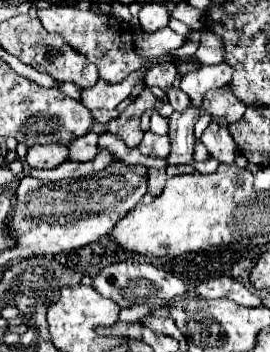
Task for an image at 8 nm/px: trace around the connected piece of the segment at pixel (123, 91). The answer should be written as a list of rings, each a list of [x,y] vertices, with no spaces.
[[[140,69],[140,71],[134,71],[134,73],[130,73],[122,83],[118,83],[118,85],[108,85],[108,83],[104,83],[104,81],[100,79],[94,87],[82,91],[82,103],[84,103],[90,111],[92,111],[92,109],[116,109],[116,107],[130,95],[132,87],[134,87],[136,83],[140,83],[142,75],[144,75],[142,69]]]

